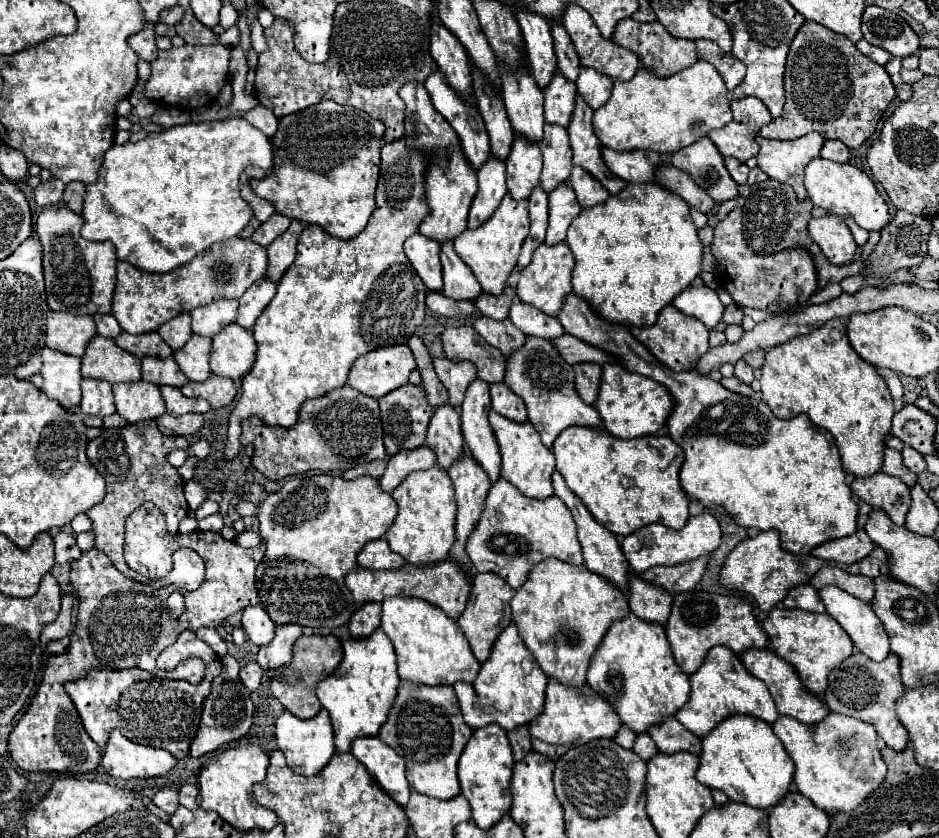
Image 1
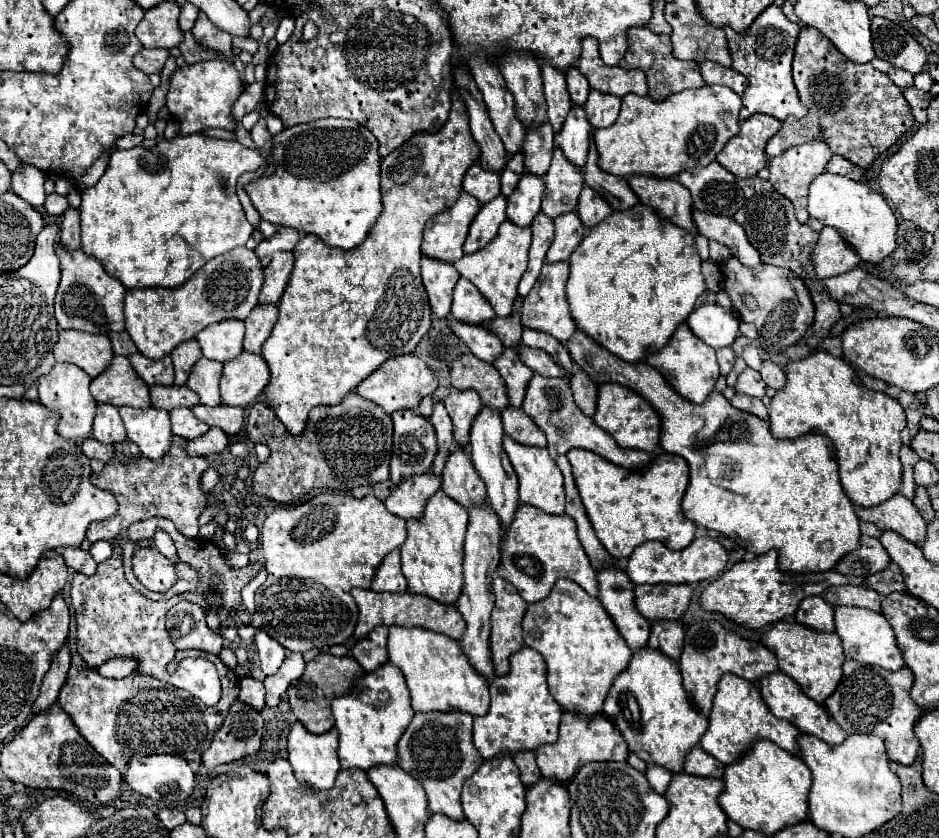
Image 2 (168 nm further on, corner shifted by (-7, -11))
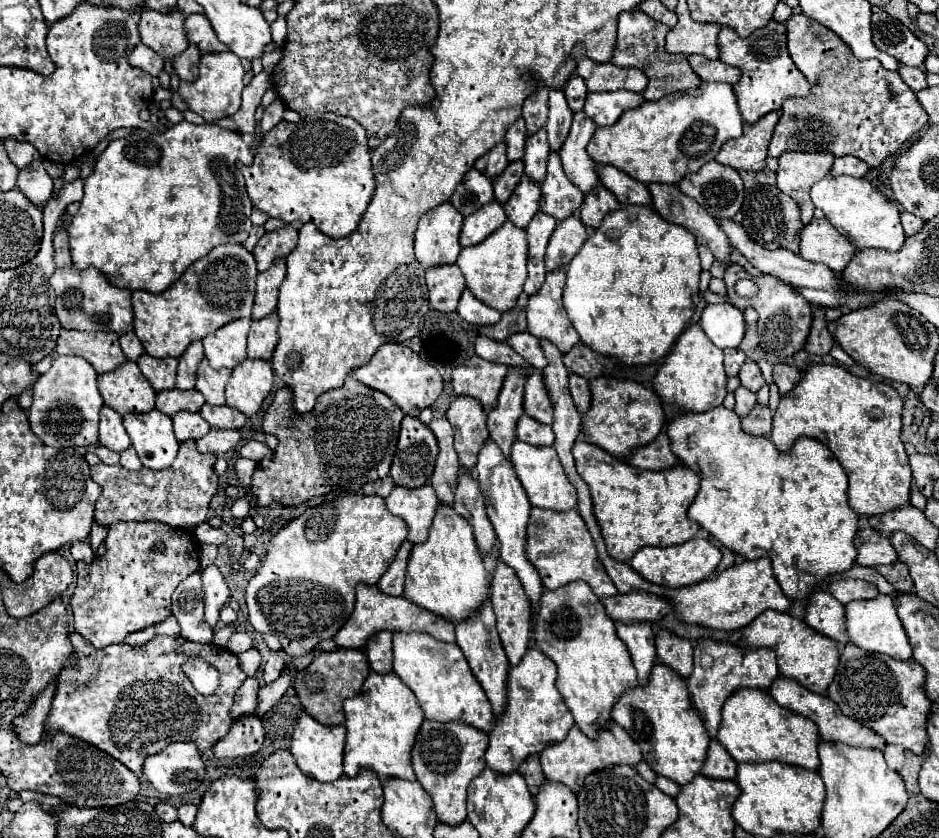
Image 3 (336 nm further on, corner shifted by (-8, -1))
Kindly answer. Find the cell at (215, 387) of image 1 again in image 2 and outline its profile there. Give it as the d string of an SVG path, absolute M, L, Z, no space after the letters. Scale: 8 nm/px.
M198 404L192 412L198 420L206 422L208 426L216 426L216 428L224 430L228 436L238 434L244 426L244 410L242 408L232 408L232 406L224 406L224 404L206 408L206 406Z

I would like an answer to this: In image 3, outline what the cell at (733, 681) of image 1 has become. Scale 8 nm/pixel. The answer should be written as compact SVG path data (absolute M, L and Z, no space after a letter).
M741 688L727 698L721 710L721 726L717 732L717 742L723 748L727 748L727 752L733 756L735 762L781 760L809 770L819 768L819 756L817 756L819 734L815 722L803 718L801 714L783 710L765 690Z

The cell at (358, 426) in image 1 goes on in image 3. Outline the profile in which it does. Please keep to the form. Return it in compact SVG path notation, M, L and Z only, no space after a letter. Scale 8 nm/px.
M347 376L345 386L325 392L319 396L315 408L307 414L291 414L291 390L281 388L275 392L275 398L267 412L263 414L263 432L275 434L279 444L273 450L273 460L263 458L253 472L253 494L259 506L269 506L271 502L279 502L283 506L297 506L307 502L313 496L329 494L333 490L357 492L363 484L389 476L391 460L397 446L399 426L401 426L403 410L391 402L391 398L381 392L367 388L355 378Z

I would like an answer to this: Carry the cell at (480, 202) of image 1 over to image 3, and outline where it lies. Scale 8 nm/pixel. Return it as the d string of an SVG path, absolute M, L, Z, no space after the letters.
M493 200L481 210L469 214L461 228L461 246L475 246L483 242L491 232L495 232L507 220L503 206Z

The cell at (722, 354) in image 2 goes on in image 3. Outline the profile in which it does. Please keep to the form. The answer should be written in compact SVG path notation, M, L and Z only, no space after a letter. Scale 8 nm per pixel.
M727 348L723 352L725 352L725 372L727 372L727 376L737 376L737 372L743 366L747 356L739 348Z

